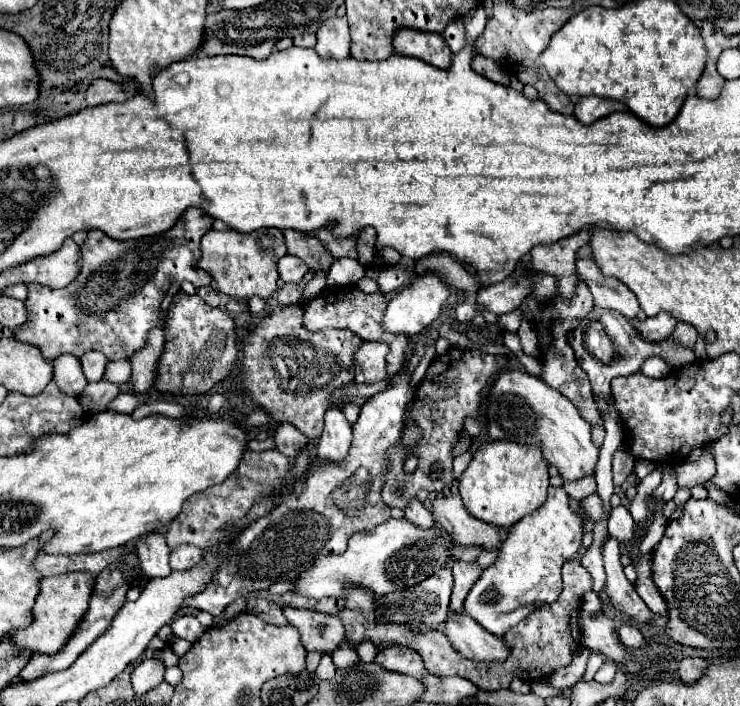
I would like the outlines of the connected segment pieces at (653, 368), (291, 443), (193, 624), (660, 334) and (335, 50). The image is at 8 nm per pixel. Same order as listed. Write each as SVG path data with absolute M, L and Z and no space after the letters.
M652 357L652 359L648 359L648 361L642 365L642 373L648 375L648 377L652 377L652 379L664 379L664 377L668 377L670 367L668 367L662 359Z
M278 425L276 435L274 435L274 443L276 449L286 455L286 457L294 457L294 453L308 443L308 437L304 437L302 433L298 433L298 429L294 429L292 425Z
M184 615L184 617L178 617L172 621L172 631L176 637L182 637L190 643L194 643L202 633L204 633L204 627L198 623L198 619L194 615Z
M662 311L658 313L656 317L648 317L646 321L638 323L638 321L632 321L632 325L638 329L640 335L644 335L648 341L660 341L660 339L666 339L678 325L678 319L668 313L668 311Z
M332 17L330 21L324 21L316 31L318 43L316 53L322 59L336 59L342 61L350 57L350 33L346 17Z

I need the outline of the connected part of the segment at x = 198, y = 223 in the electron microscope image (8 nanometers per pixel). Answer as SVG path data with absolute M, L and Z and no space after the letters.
M188 209L176 221L176 225L158 235L158 237L144 237L138 241L114 241L104 233L90 231L86 243L82 245L82 267L78 277L64 289L46 289L44 285L30 283L28 285L28 299L24 301L28 311L28 321L14 331L18 341L32 343L40 347L44 359L52 361L62 353L72 353L82 357L88 351L102 351L110 361L130 359L136 351L144 349L148 343L148 333L154 327L164 327L168 317L168 307L178 293L182 281L192 281L194 287L204 287L212 283L212 277L202 271L196 261L200 261L200 239L204 233L212 229L212 217L198 213L198 209Z

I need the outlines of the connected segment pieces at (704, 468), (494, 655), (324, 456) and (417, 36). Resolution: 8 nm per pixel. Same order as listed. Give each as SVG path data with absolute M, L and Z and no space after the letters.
M708 443L702 449L702 457L694 463L684 461L682 465L676 467L678 471L678 485L680 487L694 487L700 483L706 483L716 469L716 461L714 461L714 453L712 453L712 443Z
M448 613L444 621L444 635L462 657L472 661L500 661L508 655L504 641L490 635L466 613Z
M328 409L322 437L316 443L318 459L340 463L348 455L350 443L352 443L352 425L346 421L340 409Z
M402 27L394 33L394 51L400 55L422 59L434 67L448 69L452 61L452 51L442 41L440 33L426 33L418 29Z

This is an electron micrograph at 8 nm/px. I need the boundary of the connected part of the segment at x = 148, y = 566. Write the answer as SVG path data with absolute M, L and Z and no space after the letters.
M150 533L146 539L140 539L138 555L140 555L140 567L148 579L168 577L168 573L172 571L168 565L170 547L166 545L162 533Z

